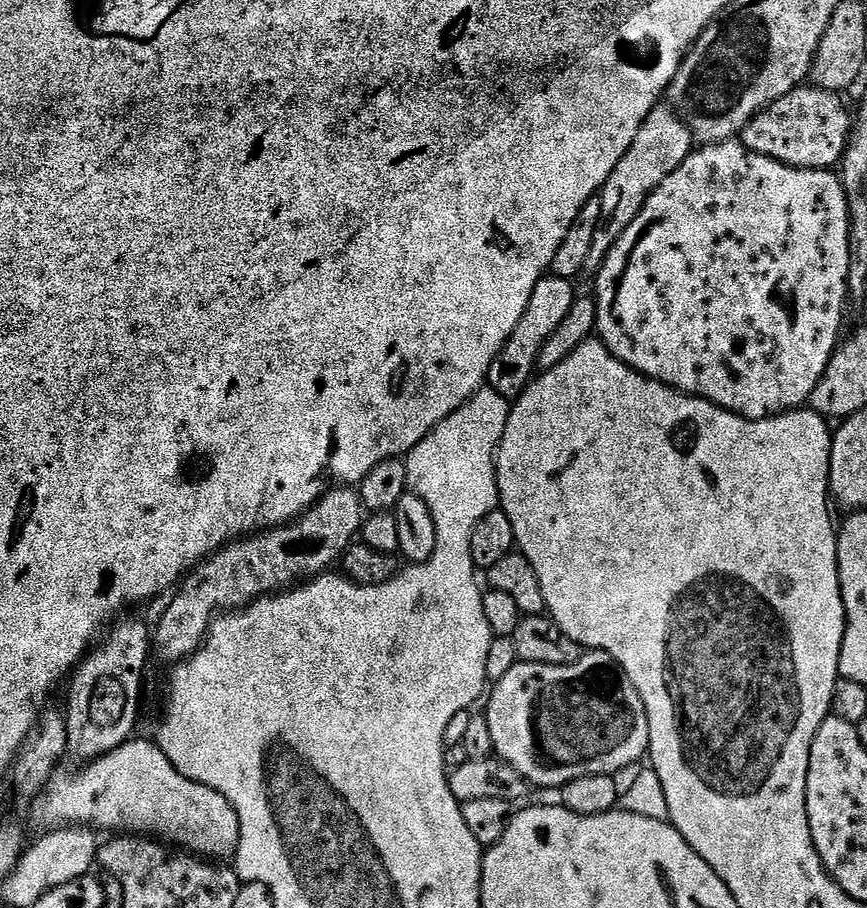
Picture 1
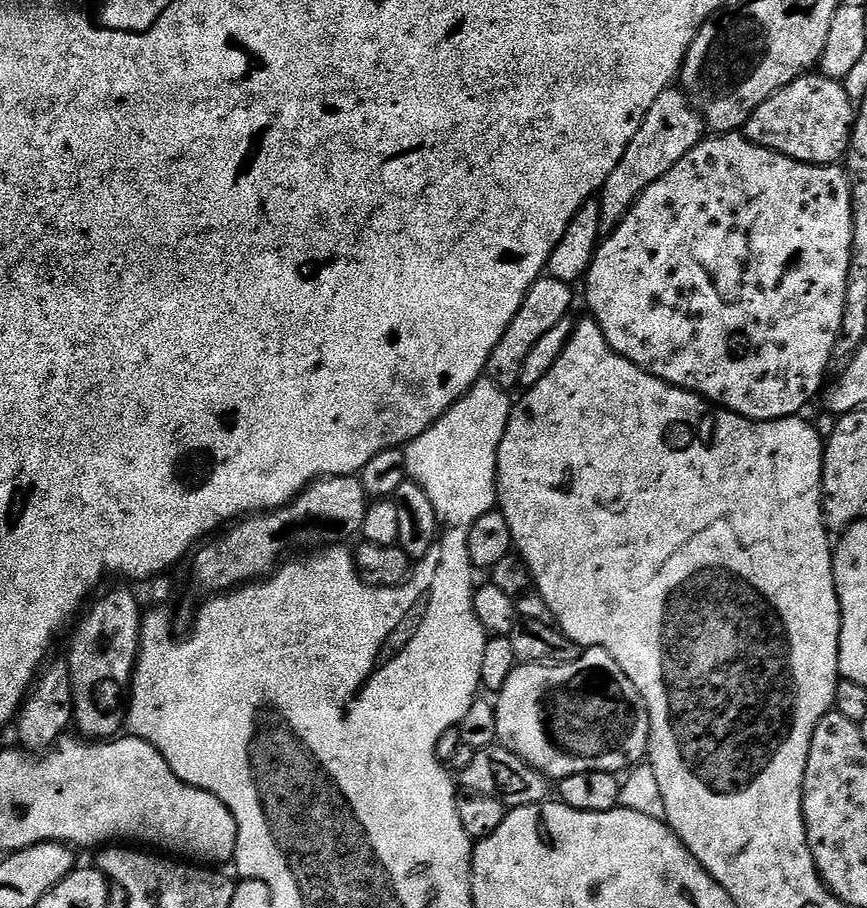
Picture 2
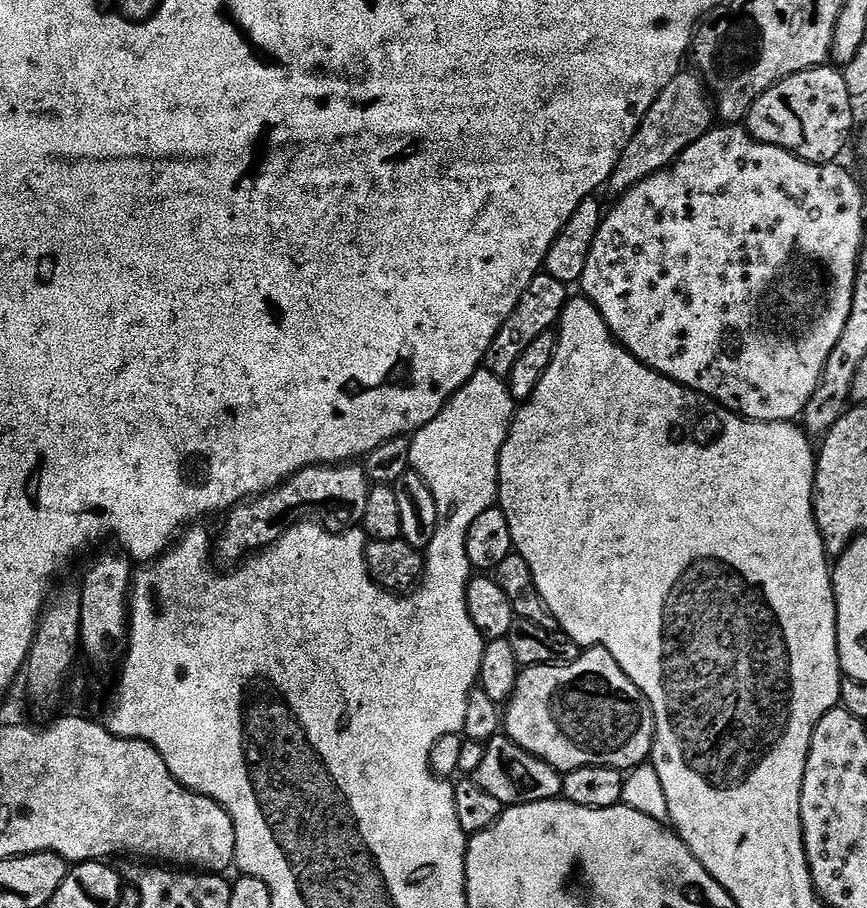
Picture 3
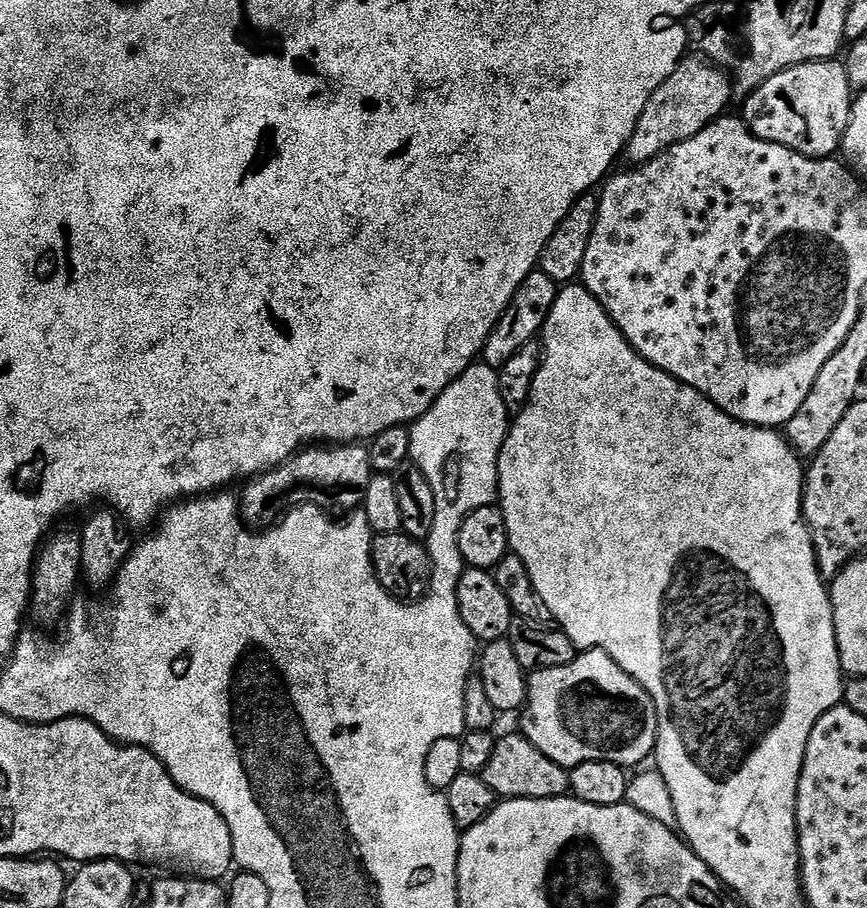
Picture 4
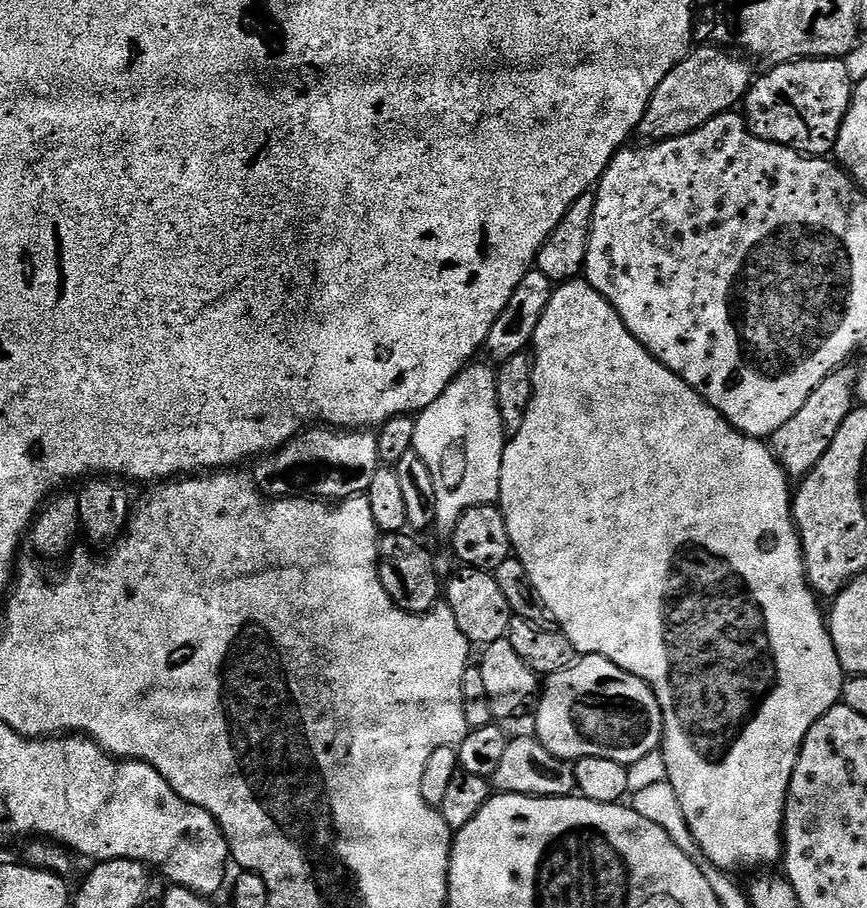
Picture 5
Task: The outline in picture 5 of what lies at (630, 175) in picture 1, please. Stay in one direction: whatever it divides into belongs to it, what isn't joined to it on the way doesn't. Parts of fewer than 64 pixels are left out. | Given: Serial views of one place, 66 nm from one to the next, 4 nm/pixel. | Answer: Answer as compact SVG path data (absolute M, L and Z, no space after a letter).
M693 47L687 57L675 64L666 78L662 78L658 90L654 90L646 106L639 135L648 136L644 138L652 142L667 140L669 136L681 136L698 130L715 116L733 111L743 101L754 79L754 71L747 64L749 61L740 54L731 56L728 53L731 51L723 47L711 47Z

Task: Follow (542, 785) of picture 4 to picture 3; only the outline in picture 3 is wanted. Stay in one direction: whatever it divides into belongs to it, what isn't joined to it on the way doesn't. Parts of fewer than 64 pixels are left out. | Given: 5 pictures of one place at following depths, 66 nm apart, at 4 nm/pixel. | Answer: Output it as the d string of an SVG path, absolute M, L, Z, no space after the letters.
M506 734L487 741L482 766L478 766L474 779L478 786L482 786L482 790L494 794L494 798L498 798L498 802L505 806L555 800L564 790L564 776L554 766L522 750L522 746L518 746Z

